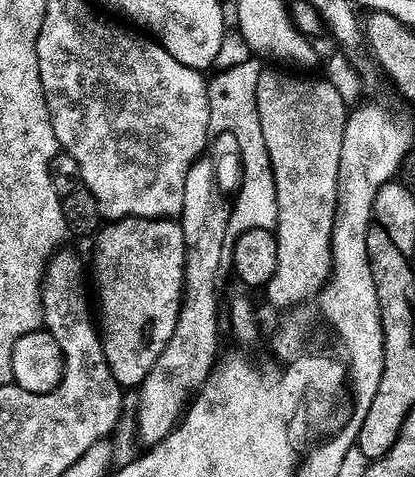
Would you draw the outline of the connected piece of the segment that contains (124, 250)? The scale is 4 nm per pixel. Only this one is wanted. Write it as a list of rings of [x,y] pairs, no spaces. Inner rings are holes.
[[[123,217],[104,224],[94,234],[95,285],[99,288],[97,328],[103,343],[103,359],[112,380],[121,387],[138,387],[149,375],[153,363],[173,339],[179,308],[183,305],[183,280],[187,266],[187,247],[183,226],[170,217]]]

